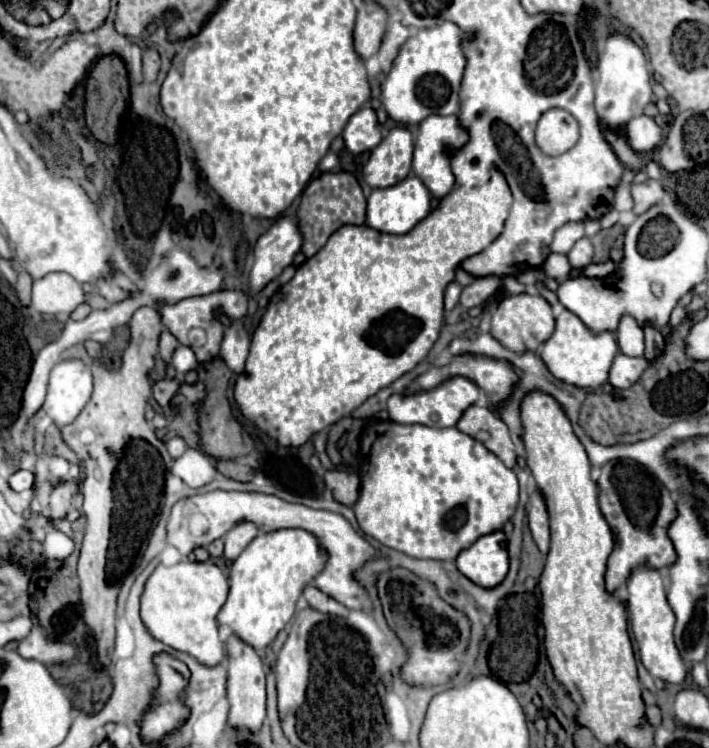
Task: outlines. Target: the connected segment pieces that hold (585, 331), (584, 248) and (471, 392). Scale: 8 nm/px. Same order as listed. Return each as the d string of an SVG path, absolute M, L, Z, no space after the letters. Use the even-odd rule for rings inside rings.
M562 310L562 314L556 318L556 330L542 344L542 352L540 352L548 370L558 380L580 386L580 388L602 386L608 380L608 370L610 370L616 354L618 354L618 344L616 344L614 332L604 330L604 332L596 334L570 310Z
M582 238L574 244L574 248L570 250L568 254L568 260L570 260L570 266L574 270L582 270L586 268L590 262L592 262L592 256L594 256L594 248L592 248L592 242L588 238Z
M452 376L432 390L422 390L414 394L404 392L392 394L388 398L388 414L398 424L422 424L422 426L446 428L456 426L458 418L462 416L462 410L466 410L466 406L472 406L476 400L478 400L478 386L470 378Z

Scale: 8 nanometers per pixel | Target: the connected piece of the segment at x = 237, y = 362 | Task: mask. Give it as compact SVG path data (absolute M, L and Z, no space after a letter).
M236 320L232 322L232 326L224 330L220 356L234 374L242 374L248 352L250 352L250 334L242 328L242 320Z

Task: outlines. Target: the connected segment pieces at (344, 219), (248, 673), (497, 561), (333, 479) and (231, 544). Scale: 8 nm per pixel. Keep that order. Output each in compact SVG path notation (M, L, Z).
M324 172L316 176L304 190L302 202L298 208L298 218L302 218L302 236L304 246L302 252L310 258L314 256L330 238L334 230L338 230L344 224L364 224L366 218L366 198L362 194L362 188L358 180L346 172Z
M234 634L228 638L226 648L228 648L228 702L230 702L228 724L258 732L266 718L266 672L262 658L250 644L246 644Z
M502 530L480 536L456 558L458 570L484 588L500 584L508 572L506 536Z
M326 470L324 472L326 486L332 490L334 498L338 502L352 506L358 500L358 490L360 490L360 478L356 472L342 472L342 470Z
M240 522L228 534L224 534L224 558L236 560L244 548L258 536L258 526L254 522Z

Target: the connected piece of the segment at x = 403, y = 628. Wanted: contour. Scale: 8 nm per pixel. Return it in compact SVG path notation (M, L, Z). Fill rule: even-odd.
M394 568L390 572L380 574L378 596L382 600L384 616L390 628L400 636L400 640L408 648L408 660L402 668L402 678L410 684L420 686L446 684L450 676L454 676L460 668L456 662L456 654L468 648L468 618L452 606L448 606L444 600L440 600L436 588L430 582L416 578L412 572L404 568ZM450 616L454 616L456 622L450 622Z

